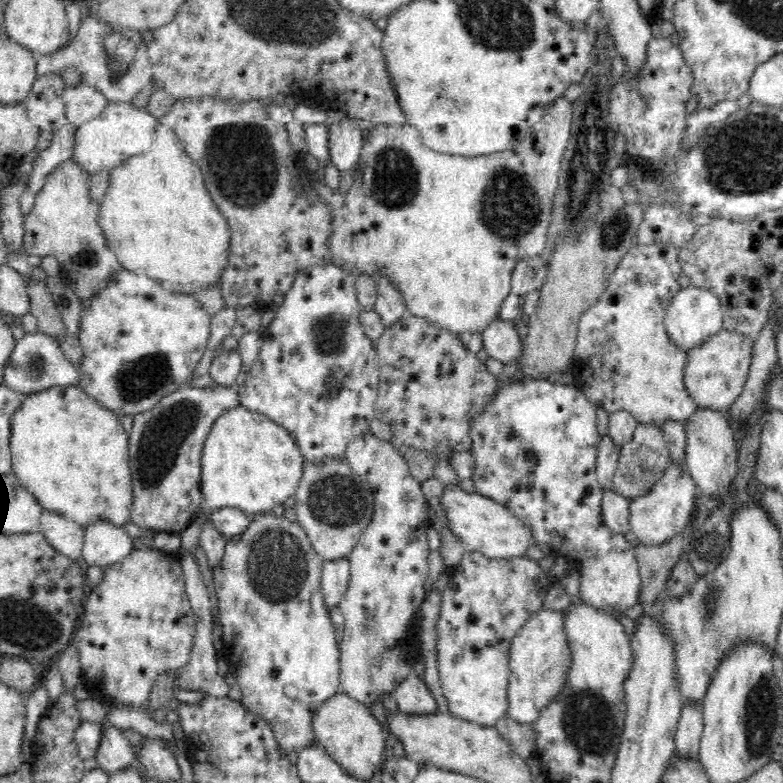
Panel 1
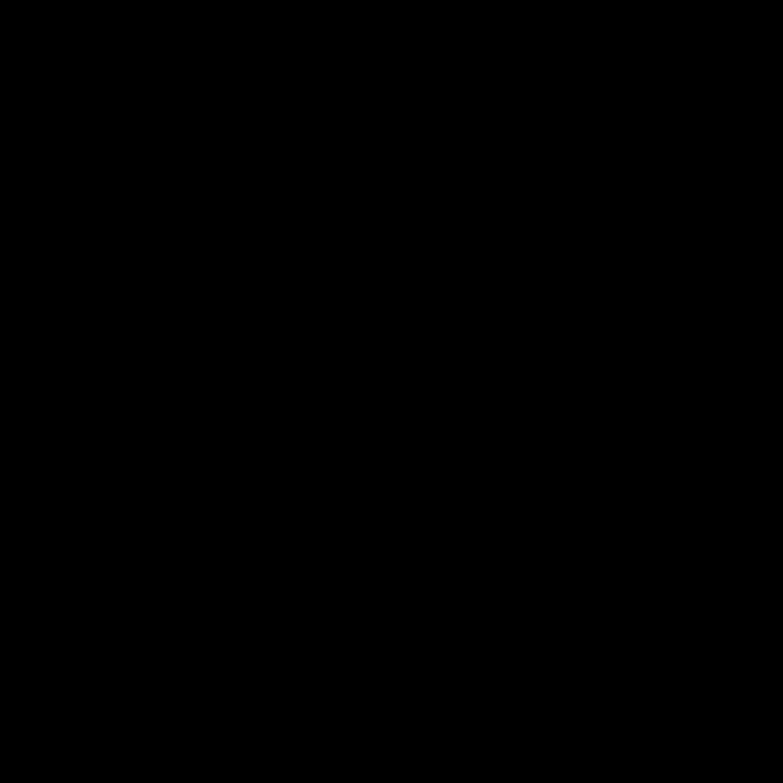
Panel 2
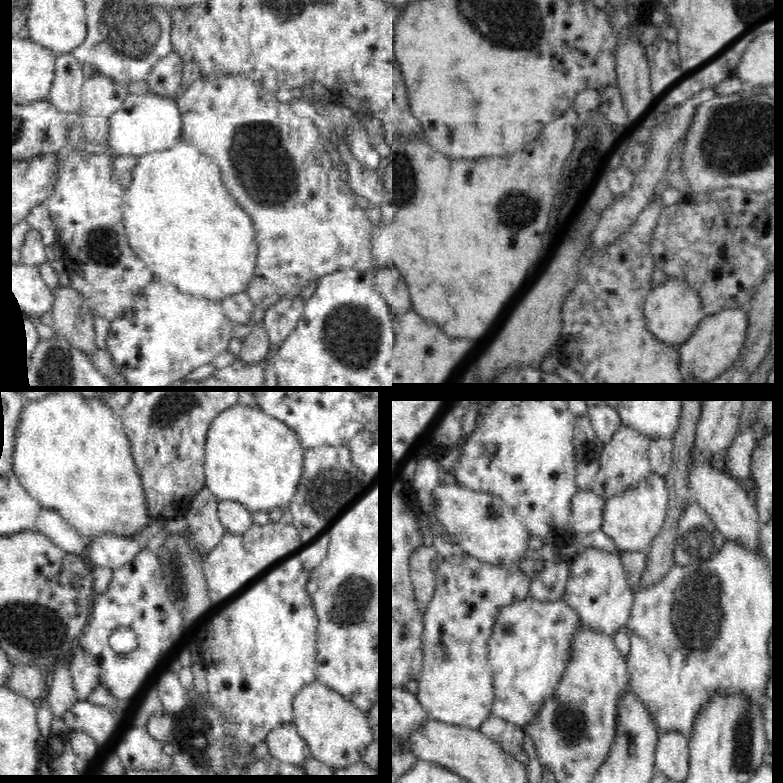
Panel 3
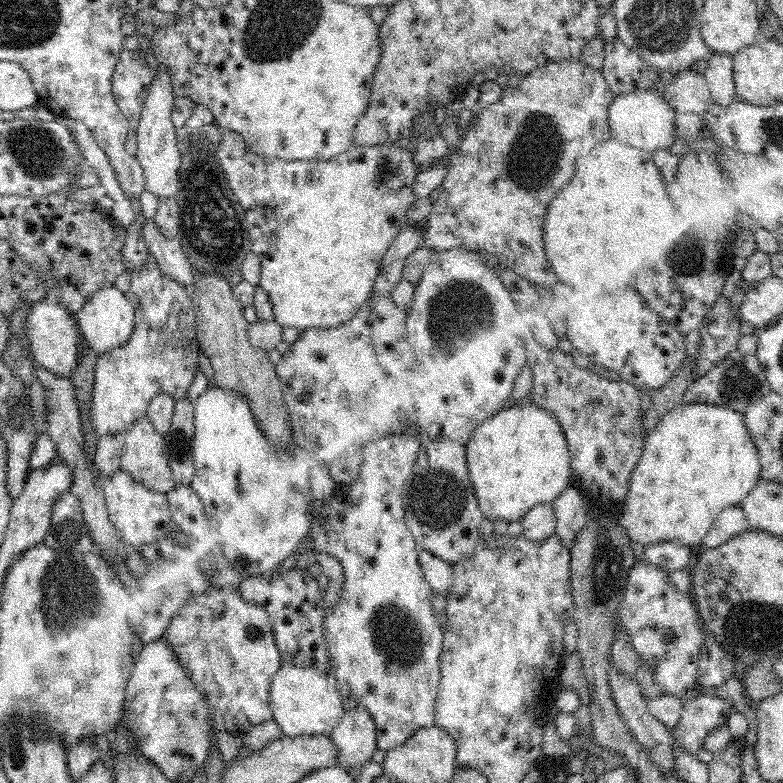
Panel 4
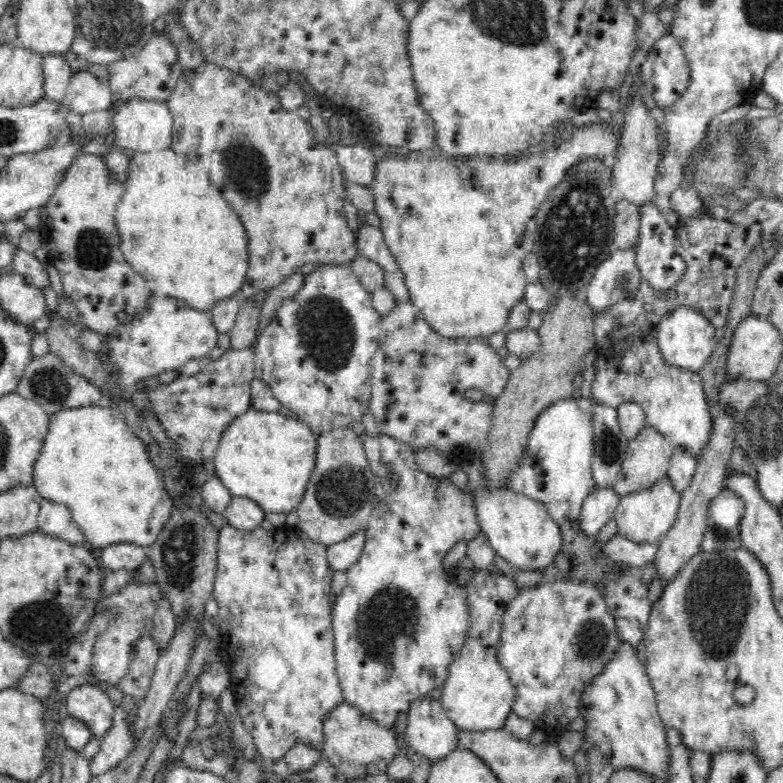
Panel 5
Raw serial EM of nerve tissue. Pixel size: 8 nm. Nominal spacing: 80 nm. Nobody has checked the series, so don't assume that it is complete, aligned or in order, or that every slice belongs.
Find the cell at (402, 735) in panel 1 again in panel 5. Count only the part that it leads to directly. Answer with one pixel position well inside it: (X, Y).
(539, 773)

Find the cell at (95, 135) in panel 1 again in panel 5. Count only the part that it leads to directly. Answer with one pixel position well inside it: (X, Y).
(141, 125)

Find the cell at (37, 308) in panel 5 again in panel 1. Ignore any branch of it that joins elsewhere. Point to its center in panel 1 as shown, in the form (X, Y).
(8, 287)

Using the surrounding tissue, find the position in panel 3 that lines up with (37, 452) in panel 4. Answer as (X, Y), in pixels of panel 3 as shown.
(736, 462)

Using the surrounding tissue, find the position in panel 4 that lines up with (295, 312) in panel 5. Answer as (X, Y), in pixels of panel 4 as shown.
(493, 295)

